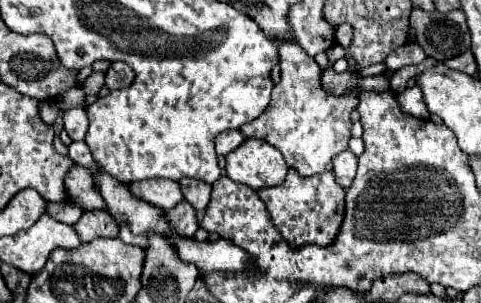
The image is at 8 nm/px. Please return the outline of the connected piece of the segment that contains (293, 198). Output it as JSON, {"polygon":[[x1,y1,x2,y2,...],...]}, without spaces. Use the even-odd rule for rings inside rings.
{"polygon":[[289,169,285,181,279,187,265,187,257,191,257,195,263,199,271,223,289,243,289,247,293,249,305,245,329,247,337,239,337,233,345,219,345,189,337,185,333,173,301,177,295,169]]}

